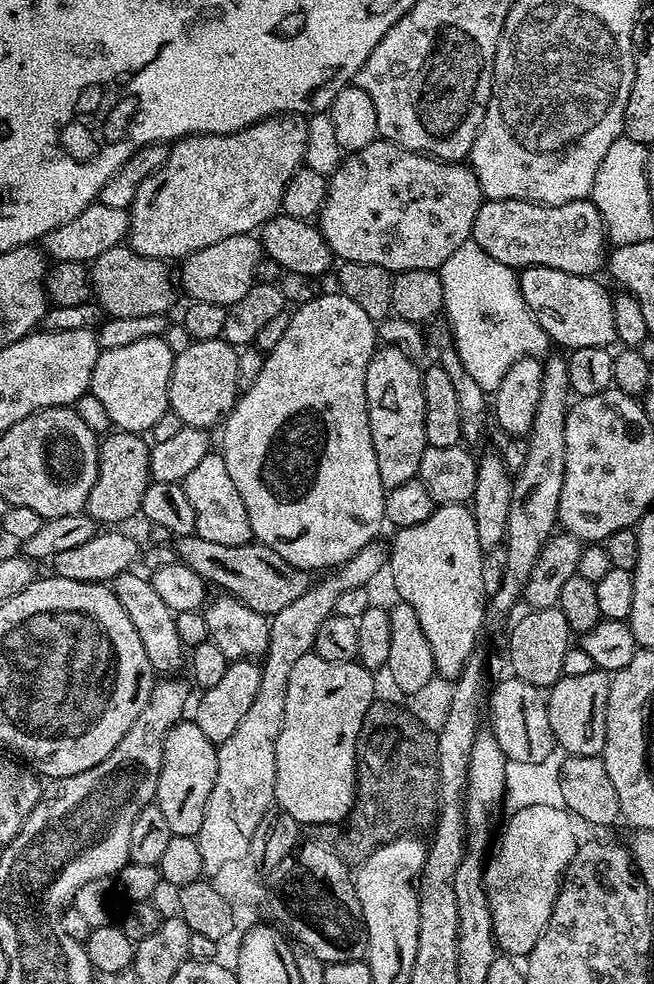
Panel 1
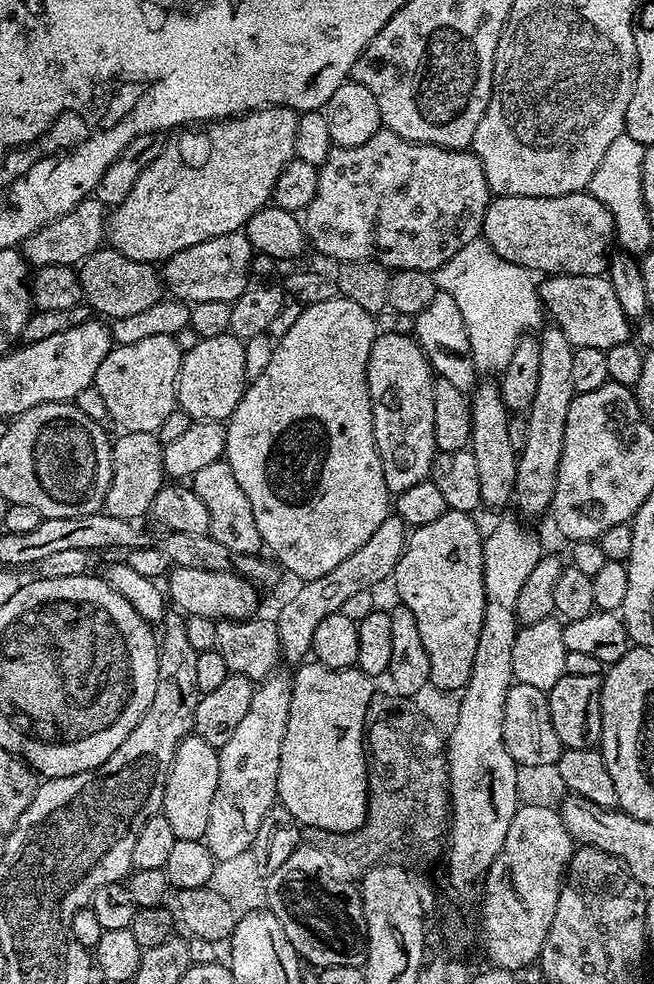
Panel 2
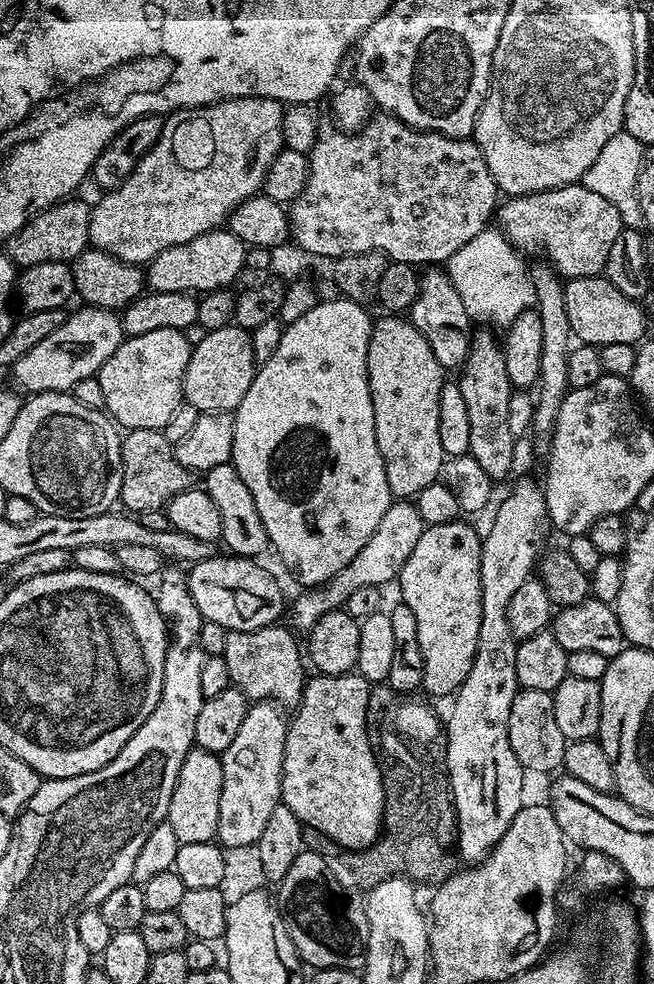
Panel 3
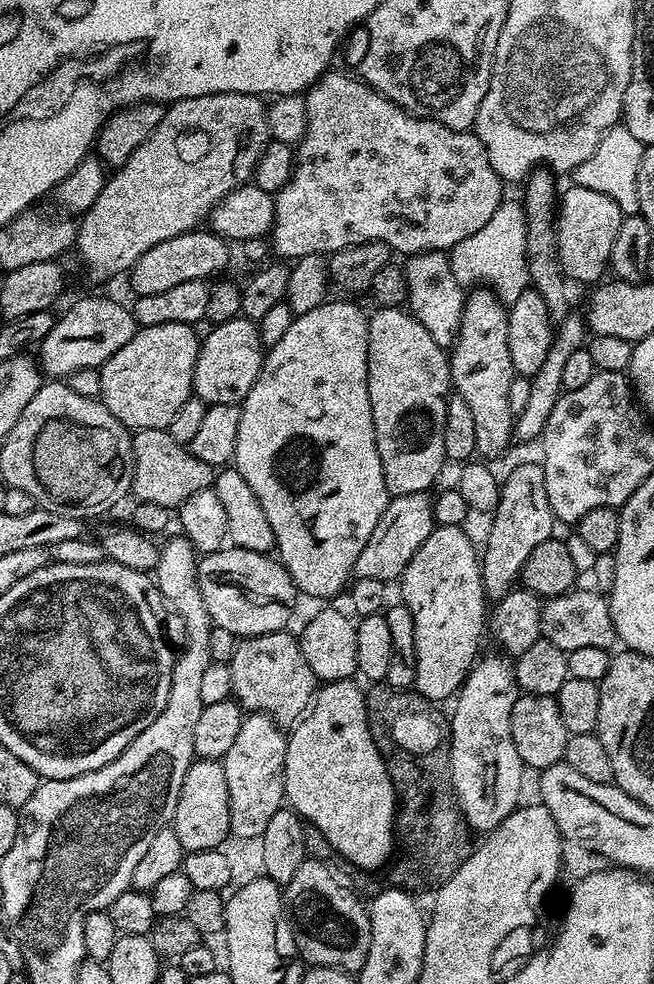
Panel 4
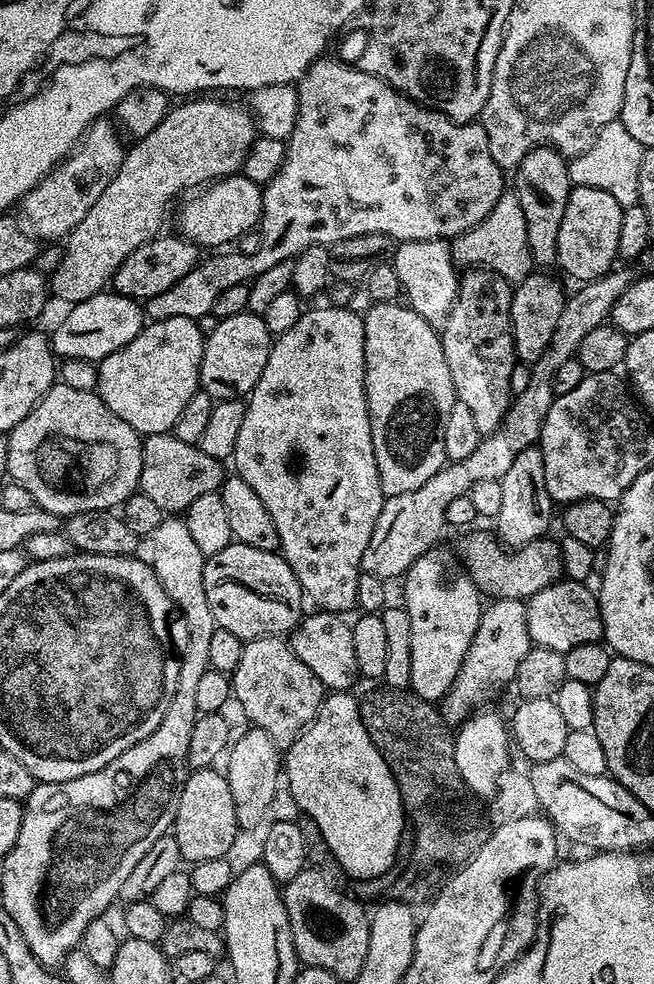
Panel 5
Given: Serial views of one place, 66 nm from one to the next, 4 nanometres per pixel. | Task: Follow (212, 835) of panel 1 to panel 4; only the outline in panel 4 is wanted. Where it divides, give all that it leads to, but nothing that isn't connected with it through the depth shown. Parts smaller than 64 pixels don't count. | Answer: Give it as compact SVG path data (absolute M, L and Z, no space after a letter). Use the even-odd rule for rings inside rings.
M415 492L389 499L382 518L379 519L369 541L363 547L358 562L355 563L354 574L357 579L366 577L385 582L403 576L410 558L418 554L418 546L422 546L422 542L426 542L426 538L430 538L432 533L432 501L433 497L428 492ZM263 712L245 715L234 746L223 758L226 790L230 792L230 833L238 839L259 839L266 822L285 803L284 767L286 766L286 732Z

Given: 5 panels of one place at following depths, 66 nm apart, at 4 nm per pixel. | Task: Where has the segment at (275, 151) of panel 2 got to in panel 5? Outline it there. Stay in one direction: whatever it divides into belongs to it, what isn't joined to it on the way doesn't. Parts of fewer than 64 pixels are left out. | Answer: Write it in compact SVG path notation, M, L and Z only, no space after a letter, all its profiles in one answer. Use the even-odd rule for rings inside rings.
M188 98L180 102L177 108L176 105L169 107L166 118L162 118L162 122L158 122L158 126L154 126L154 130L150 130L150 134L146 134L142 139L135 141L135 143L125 151L122 166L118 170L116 177L110 182L110 186L106 186L106 190L102 190L102 194L98 194L98 202L94 202L94 206L90 206L90 210L86 210L86 218L82 218L82 222L78 222L78 226L74 226L74 230L69 232L66 237L61 261L57 268L50 274L50 292L55 299L57 296L58 299L65 300L65 305L71 306L78 302L86 302L86 298L94 298L94 294L105 291L105 289L111 285L112 275L116 273L118 266L122 266L122 262L126 262L126 258L130 258L130 254L134 254L134 250L138 250L138 246L150 242L153 238L161 235L161 233L165 231L164 223L166 223L167 220L169 223L170 220L170 212L168 216L168 204L174 203L173 205L175 205L189 190L196 190L201 186L207 186L211 184L212 181L226 176L235 176L243 169L246 154L250 150L252 143L256 141L258 135L256 121L252 119L252 113L247 107L239 108L238 105L231 104L228 100L208 99L212 98Z

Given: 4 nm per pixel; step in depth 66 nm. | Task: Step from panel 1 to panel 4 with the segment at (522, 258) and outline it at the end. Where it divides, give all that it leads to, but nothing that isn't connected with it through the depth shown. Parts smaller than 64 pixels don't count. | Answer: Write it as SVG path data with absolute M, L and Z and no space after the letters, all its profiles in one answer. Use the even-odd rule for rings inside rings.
M569 187L565 192L563 189L558 200L556 213L558 258L569 281L581 280L582 283L588 284L587 286L592 286L601 279L599 276L603 272L609 271L610 250L614 250L614 238L618 235L622 213L614 198L606 198L606 194L598 194L598 190Z

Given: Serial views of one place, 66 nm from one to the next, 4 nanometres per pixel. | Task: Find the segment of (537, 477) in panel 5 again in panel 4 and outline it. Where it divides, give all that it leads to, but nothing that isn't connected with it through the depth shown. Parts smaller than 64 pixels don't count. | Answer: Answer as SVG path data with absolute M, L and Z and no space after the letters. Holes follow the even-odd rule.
M543 463L520 464L508 477L503 477L500 501L490 520L492 525L488 528L488 545L482 548L480 577L484 580L485 597L495 602L513 590L526 558L534 554L536 547L553 539L554 517L550 510L550 498L546 498Z

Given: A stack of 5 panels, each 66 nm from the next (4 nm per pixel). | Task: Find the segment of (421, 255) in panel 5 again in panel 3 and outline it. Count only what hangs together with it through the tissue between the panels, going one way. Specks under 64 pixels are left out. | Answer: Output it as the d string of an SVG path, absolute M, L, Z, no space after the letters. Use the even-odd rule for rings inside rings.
M432 266L421 275L420 290L410 310L410 319L418 334L422 334L426 342L430 342L434 358L438 358L438 362L445 370L463 368L472 345L474 324L468 319L466 306L462 306L462 298L458 295L458 290L454 290L454 282L450 282L447 271Z

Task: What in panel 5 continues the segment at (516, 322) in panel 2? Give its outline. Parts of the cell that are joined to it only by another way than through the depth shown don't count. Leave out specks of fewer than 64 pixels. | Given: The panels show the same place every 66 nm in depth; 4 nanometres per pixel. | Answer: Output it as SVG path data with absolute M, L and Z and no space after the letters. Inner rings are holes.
M505 191L496 203L495 215L497 218L500 216L499 220L489 218L478 222L478 226L474 226L472 231L464 232L451 241L453 260L460 266L488 268L510 282L524 280L529 272L533 271L534 265L525 240L523 238L512 240L512 216L514 220L521 214L522 206L518 203L515 191Z

